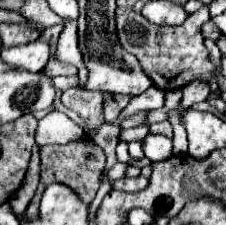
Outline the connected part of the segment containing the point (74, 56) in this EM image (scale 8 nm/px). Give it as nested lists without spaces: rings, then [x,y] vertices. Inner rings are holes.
[[[75,20],[73,22],[65,22],[65,28],[59,36],[59,44],[57,44],[57,58],[61,62],[69,62],[75,64],[78,68],[79,82],[83,84],[87,80],[88,72],[83,62],[82,54],[77,48],[77,34],[75,34]]]

